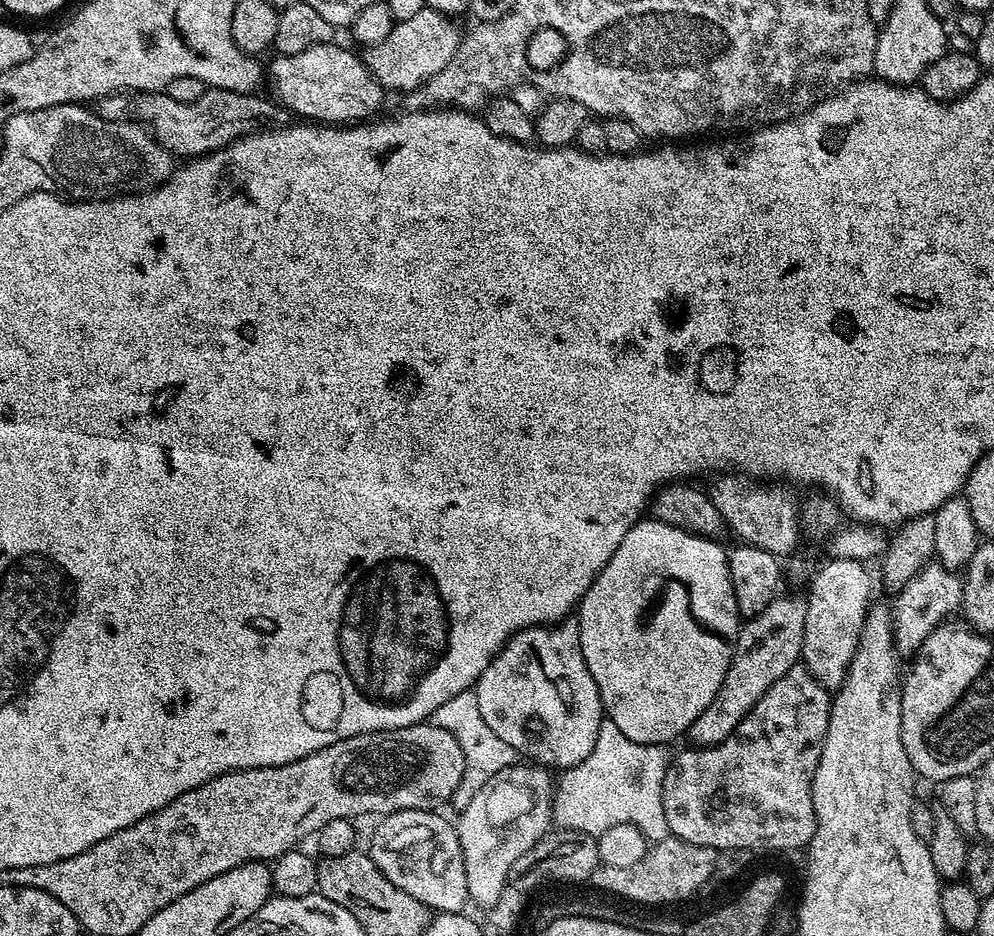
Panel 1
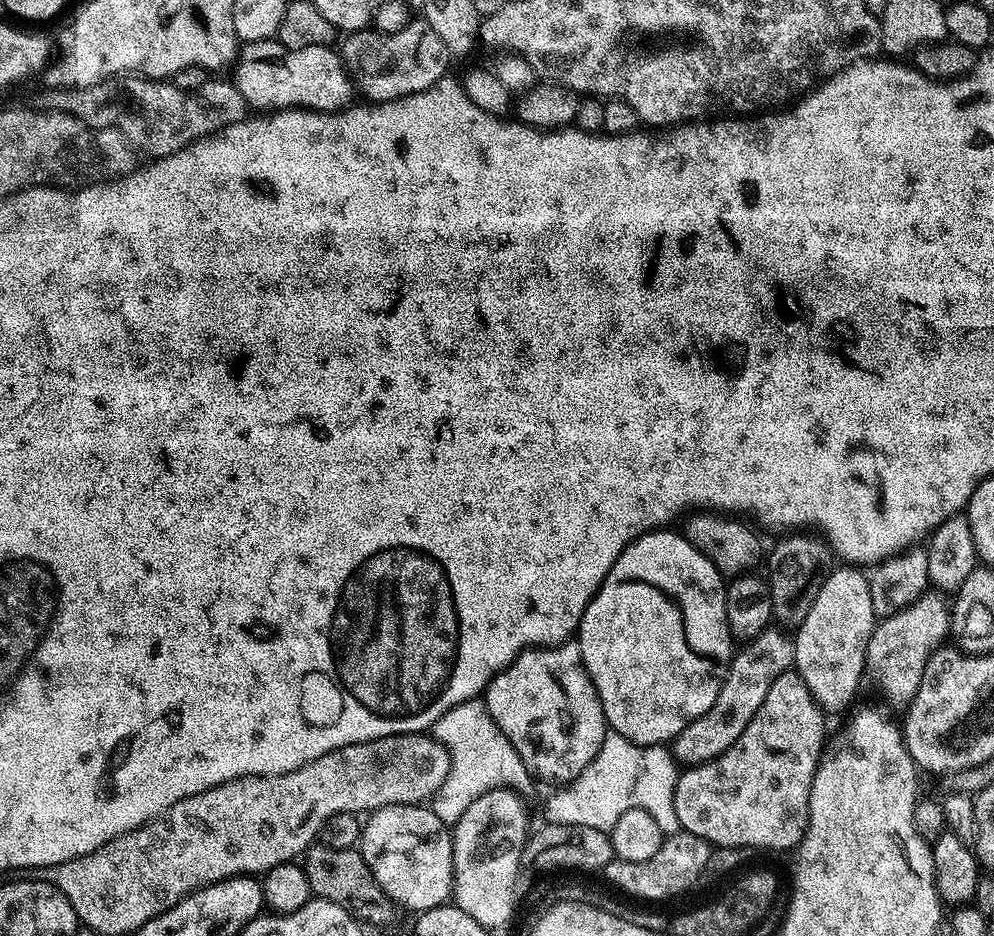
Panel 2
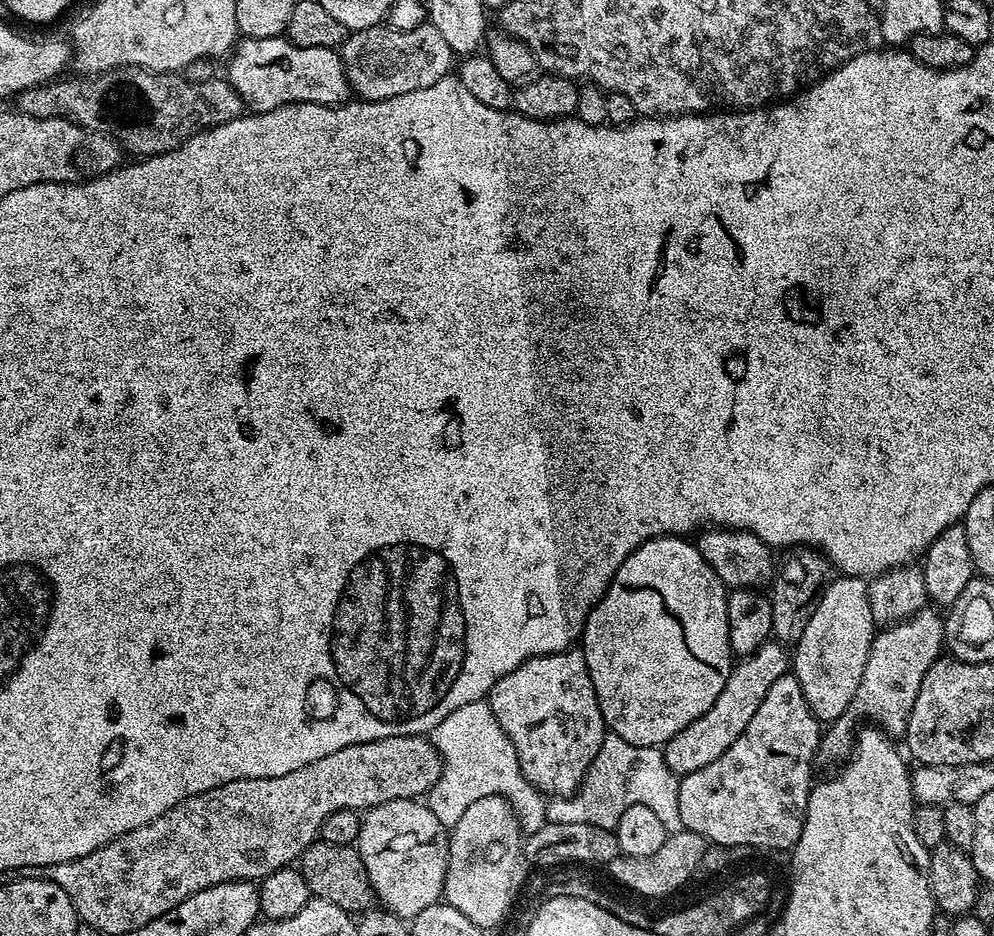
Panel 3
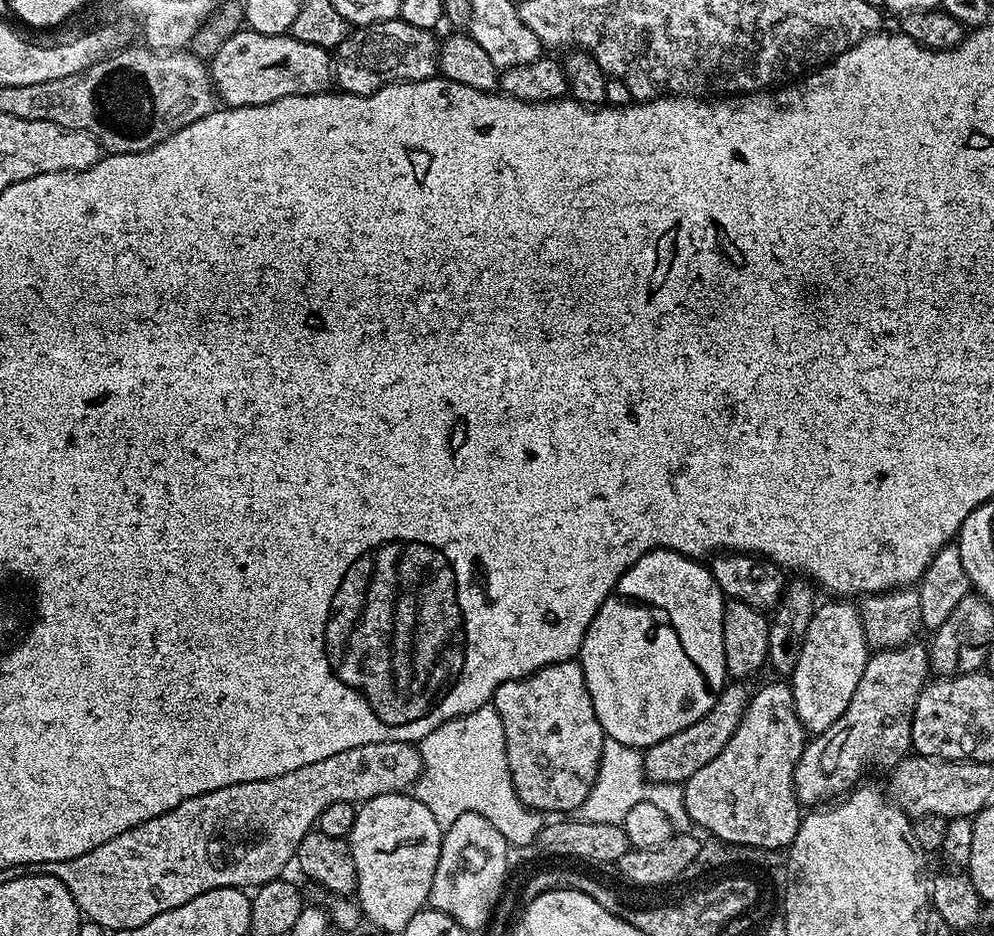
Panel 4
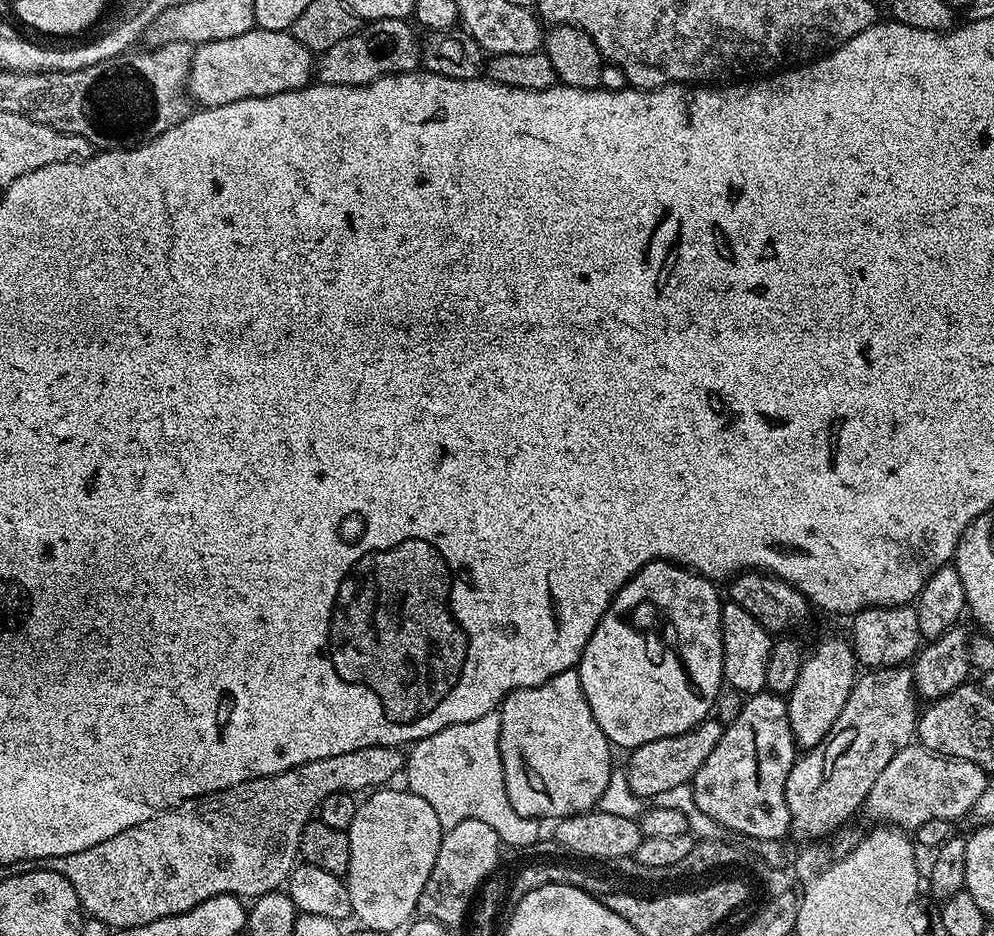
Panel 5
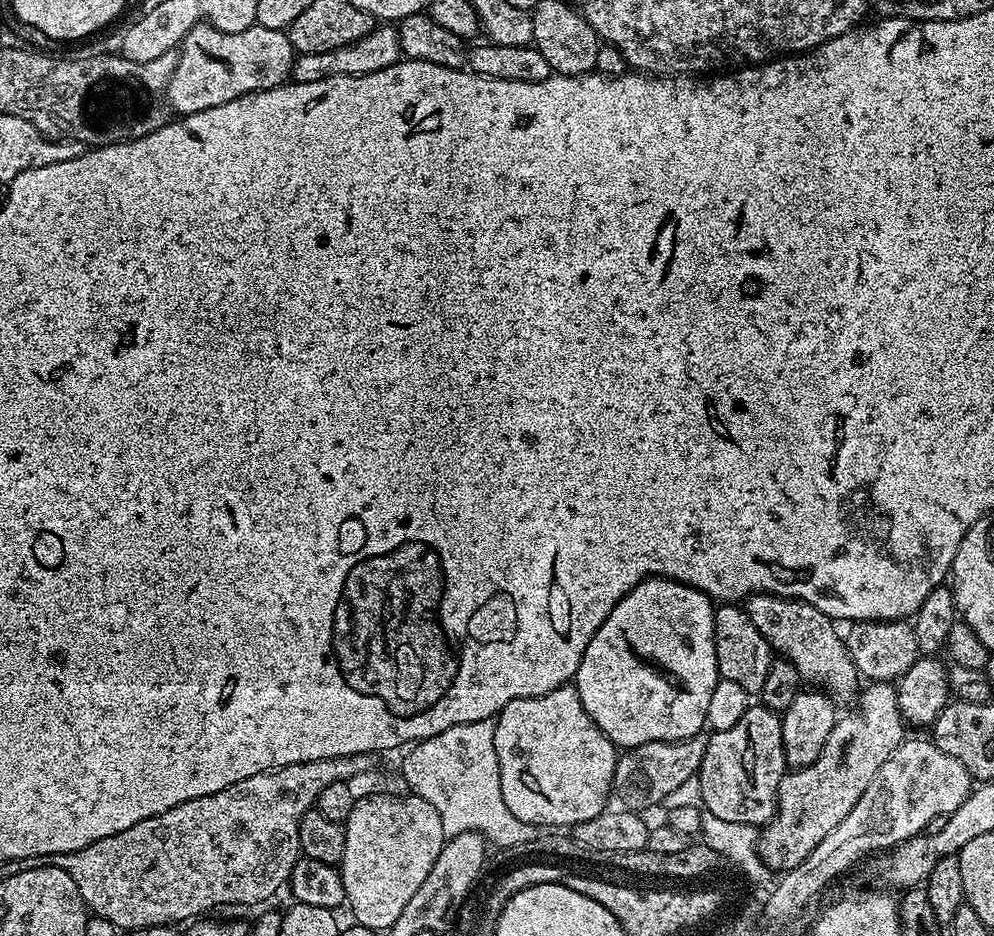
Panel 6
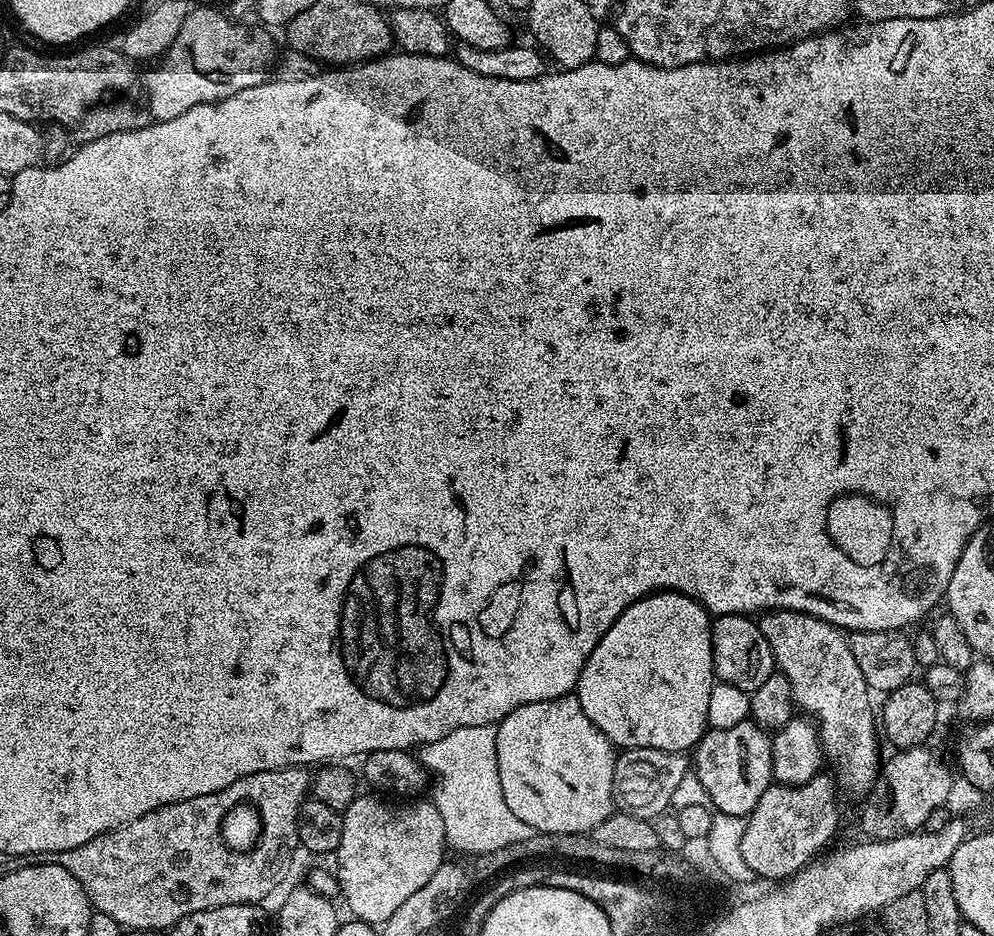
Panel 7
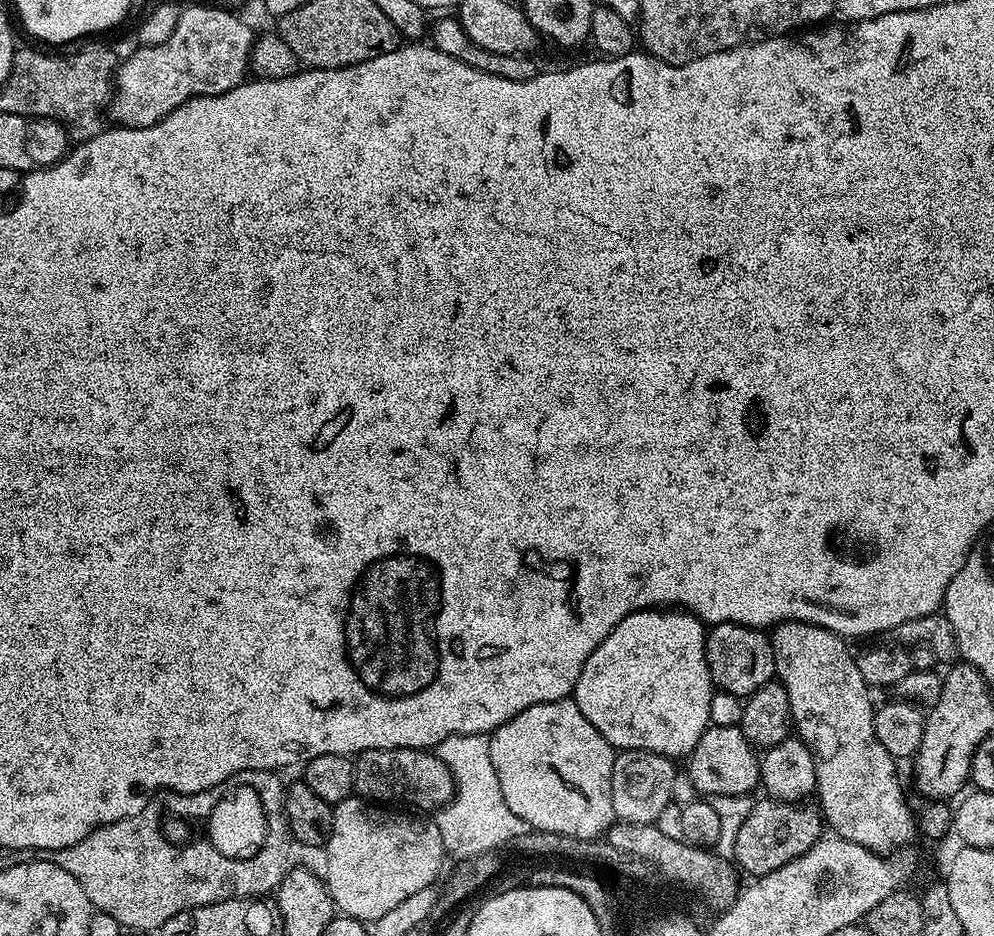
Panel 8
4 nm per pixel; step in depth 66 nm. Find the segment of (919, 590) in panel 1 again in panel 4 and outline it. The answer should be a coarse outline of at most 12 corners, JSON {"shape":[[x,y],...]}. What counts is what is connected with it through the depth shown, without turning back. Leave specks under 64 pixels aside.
{"shape":[[928,648],[873,651],[845,712],[805,743],[801,805],[913,751]]}

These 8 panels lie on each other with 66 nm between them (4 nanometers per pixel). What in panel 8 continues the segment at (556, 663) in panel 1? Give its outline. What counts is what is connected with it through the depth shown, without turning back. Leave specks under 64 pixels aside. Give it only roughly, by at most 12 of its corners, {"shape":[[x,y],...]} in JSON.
{"shape":[[575,699],[488,736],[529,829],[598,840],[617,823],[617,749]]}

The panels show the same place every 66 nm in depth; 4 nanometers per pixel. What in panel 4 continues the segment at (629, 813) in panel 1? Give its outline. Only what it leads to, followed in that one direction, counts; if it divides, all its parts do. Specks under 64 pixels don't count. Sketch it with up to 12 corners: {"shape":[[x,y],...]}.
{"shape":[[605,739],[596,784],[578,810],[586,822],[623,825],[638,802],[654,803],[676,830],[684,790],[654,784],[644,752]]}

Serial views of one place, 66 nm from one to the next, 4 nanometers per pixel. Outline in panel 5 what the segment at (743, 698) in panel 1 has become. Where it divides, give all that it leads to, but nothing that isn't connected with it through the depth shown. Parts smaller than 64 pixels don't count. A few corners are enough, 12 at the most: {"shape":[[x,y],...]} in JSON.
{"shape":[[709,718],[627,753],[641,801],[688,784],[725,725]]}

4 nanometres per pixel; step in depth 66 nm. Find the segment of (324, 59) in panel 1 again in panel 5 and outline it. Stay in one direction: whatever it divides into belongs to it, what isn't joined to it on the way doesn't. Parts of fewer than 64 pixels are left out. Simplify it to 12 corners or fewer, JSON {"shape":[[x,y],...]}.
{"shape":[[254,27],[201,43],[187,90],[200,108],[306,88],[314,54]]}

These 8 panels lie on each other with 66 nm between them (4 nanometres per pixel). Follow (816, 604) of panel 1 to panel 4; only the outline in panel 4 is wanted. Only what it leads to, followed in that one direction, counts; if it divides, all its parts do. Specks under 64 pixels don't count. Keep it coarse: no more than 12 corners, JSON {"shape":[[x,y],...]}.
{"shape":[[821,603],[790,683],[820,735],[842,716],[870,655],[859,607]]}

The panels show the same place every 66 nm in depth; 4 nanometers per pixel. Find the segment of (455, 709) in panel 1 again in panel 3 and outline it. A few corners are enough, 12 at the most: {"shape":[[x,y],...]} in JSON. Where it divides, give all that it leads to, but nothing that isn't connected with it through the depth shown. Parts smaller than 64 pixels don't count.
{"shape":[[487,699],[432,728],[444,769],[426,803],[450,830],[500,796],[521,833],[548,823]]}

